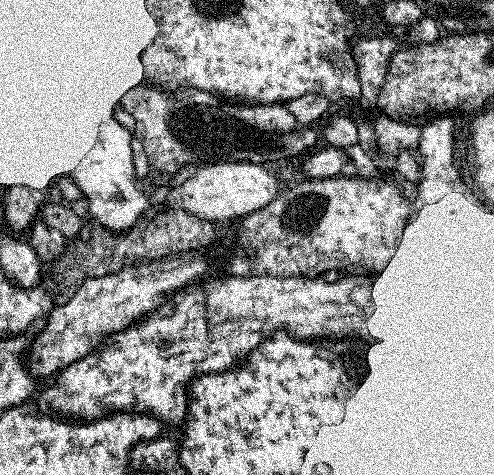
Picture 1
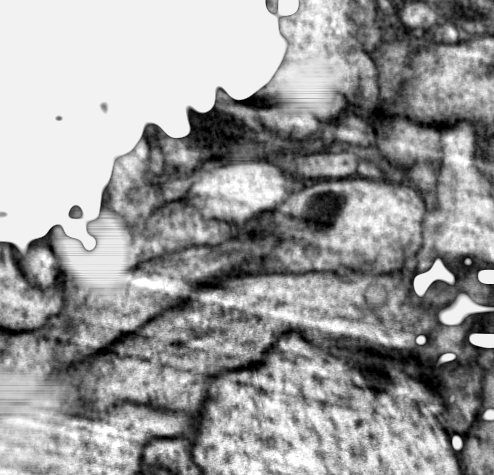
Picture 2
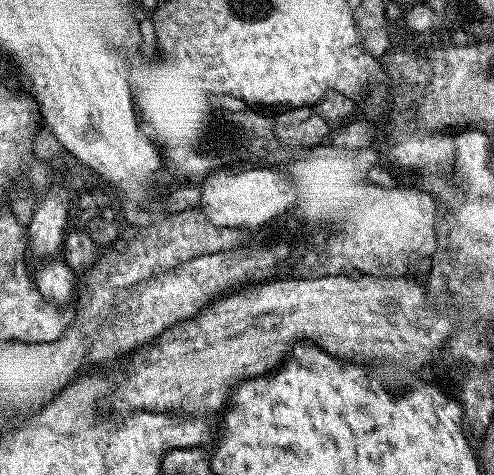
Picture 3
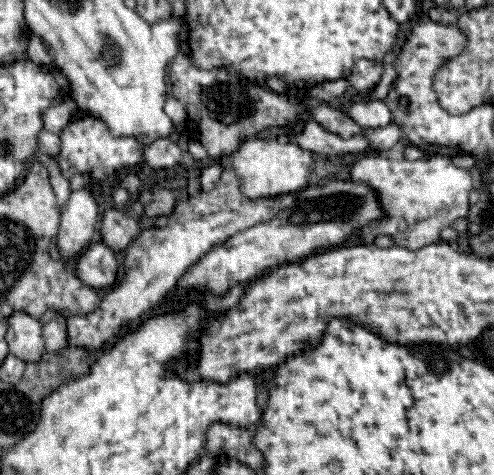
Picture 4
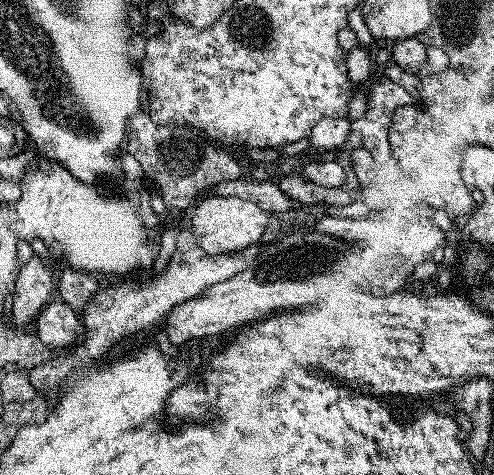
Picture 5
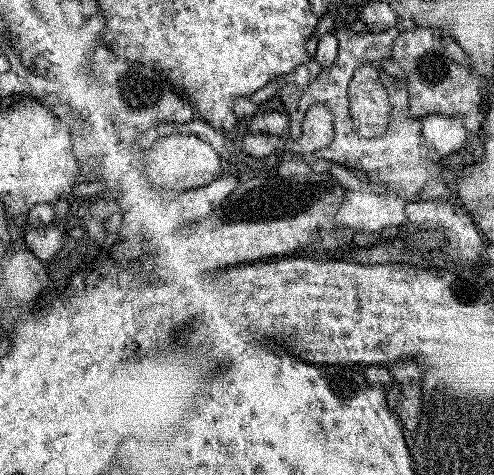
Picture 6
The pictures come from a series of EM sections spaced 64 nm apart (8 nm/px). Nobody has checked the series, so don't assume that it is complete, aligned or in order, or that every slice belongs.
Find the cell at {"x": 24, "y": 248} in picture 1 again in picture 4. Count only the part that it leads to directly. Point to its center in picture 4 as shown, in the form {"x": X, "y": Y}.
{"x": 98, "y": 266}

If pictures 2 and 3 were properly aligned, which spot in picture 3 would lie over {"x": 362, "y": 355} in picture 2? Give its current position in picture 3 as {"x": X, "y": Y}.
{"x": 377, "y": 360}

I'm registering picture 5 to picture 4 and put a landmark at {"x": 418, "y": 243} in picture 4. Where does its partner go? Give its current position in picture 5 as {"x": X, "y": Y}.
{"x": 383, "y": 291}

